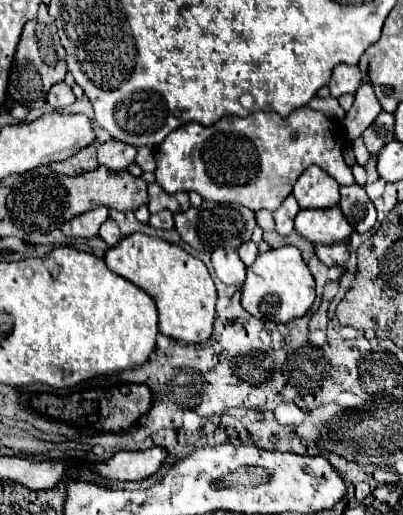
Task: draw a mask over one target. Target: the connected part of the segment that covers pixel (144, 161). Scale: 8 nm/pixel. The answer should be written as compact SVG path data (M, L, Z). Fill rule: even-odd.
M140 146L136 160L134 160L144 172L154 172L154 158L152 158L152 150L148 146Z

